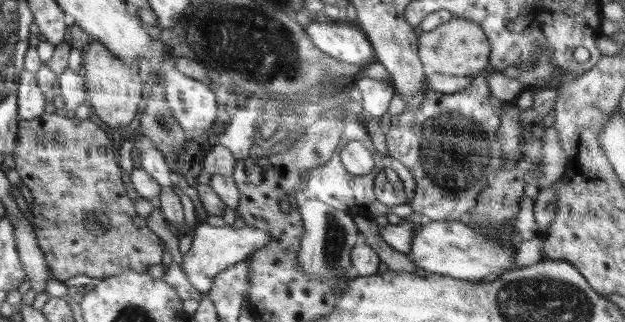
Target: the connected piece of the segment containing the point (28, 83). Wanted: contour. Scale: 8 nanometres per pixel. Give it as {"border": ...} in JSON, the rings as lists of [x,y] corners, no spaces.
{"border":[[[23,71],[19,81],[19,118],[33,120],[41,117],[45,110],[45,97],[37,85],[35,73]]]}

